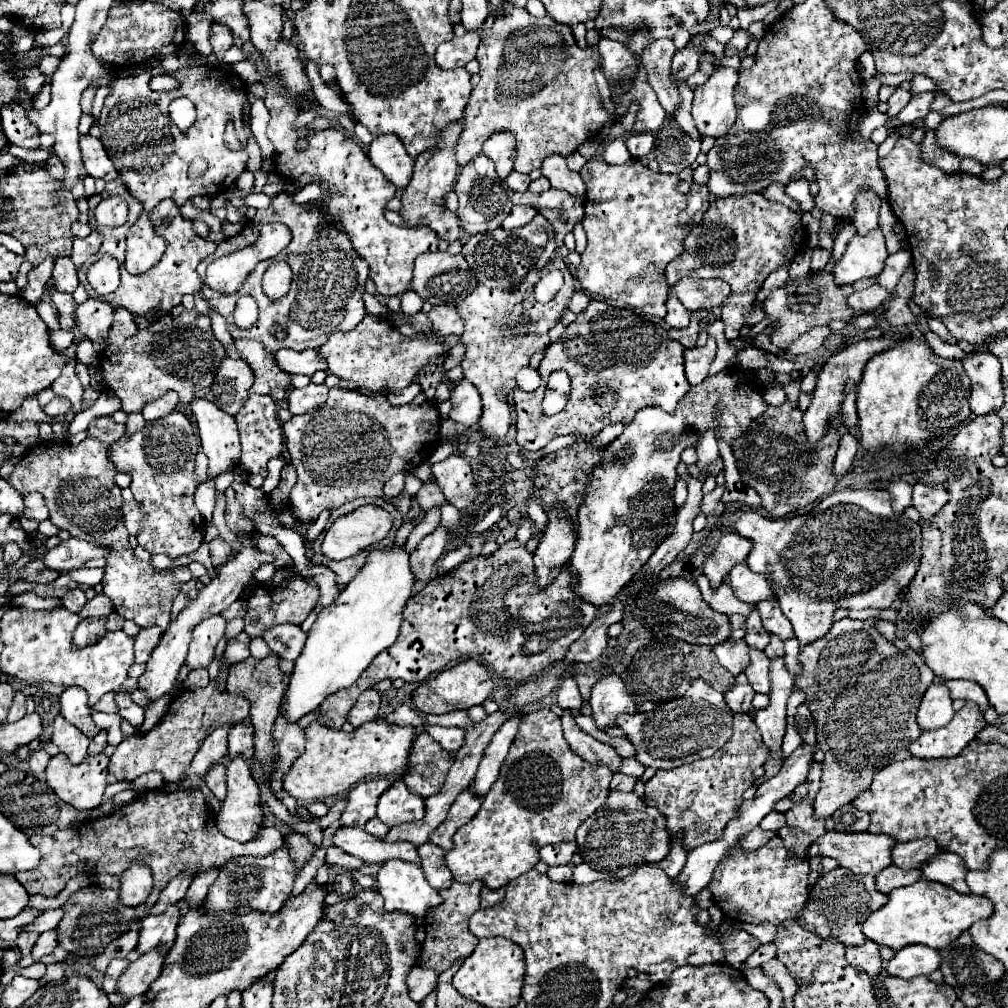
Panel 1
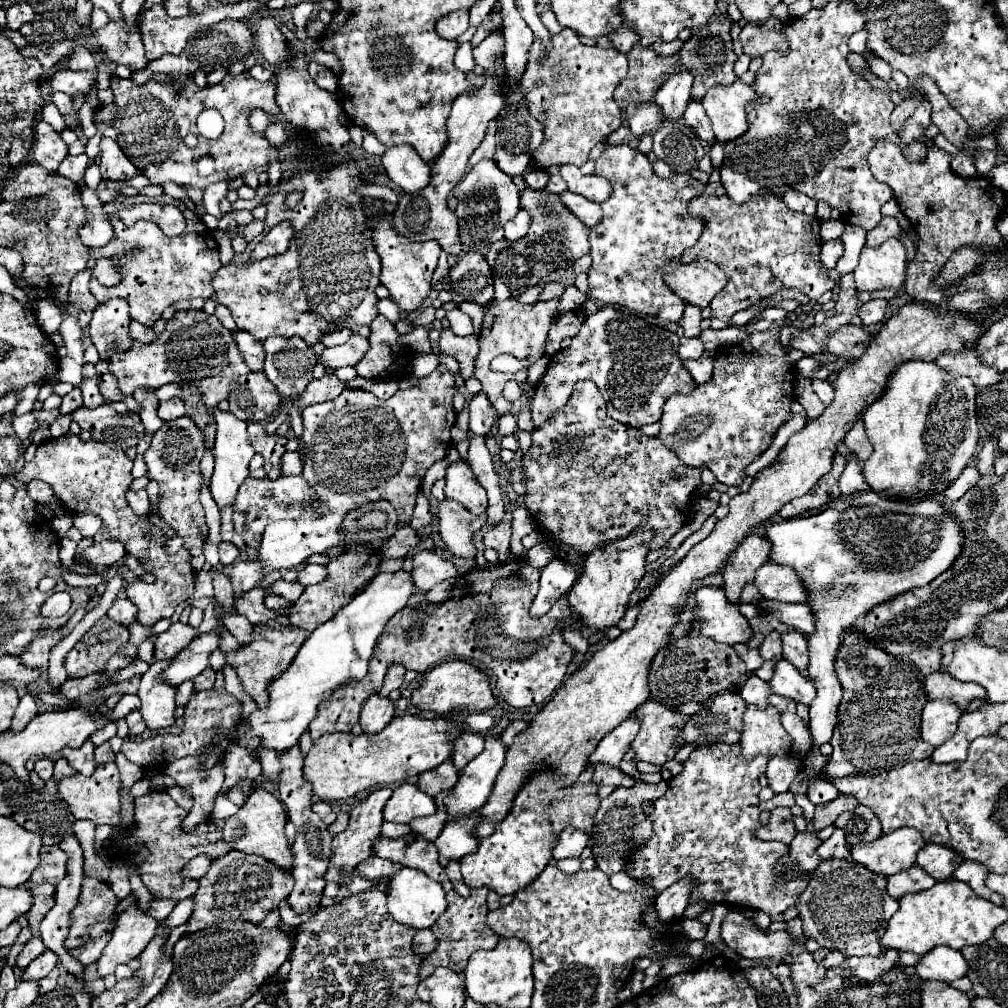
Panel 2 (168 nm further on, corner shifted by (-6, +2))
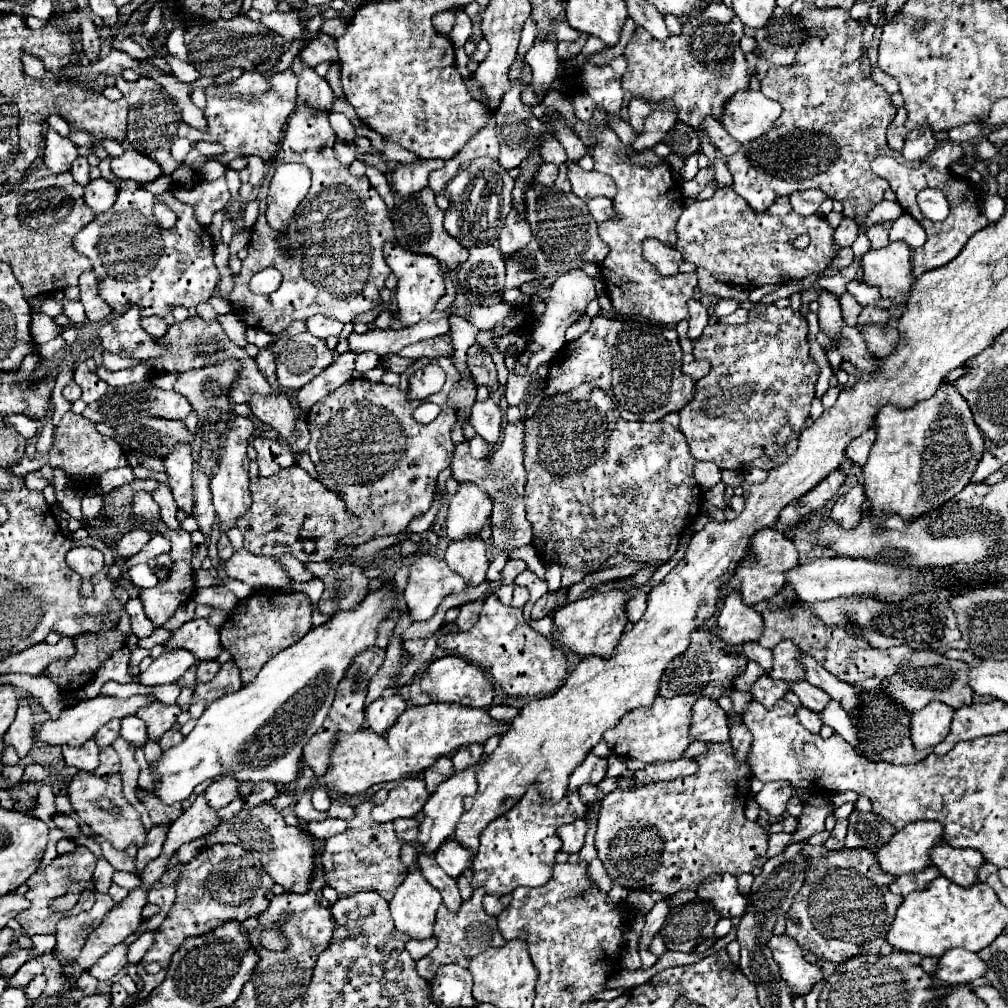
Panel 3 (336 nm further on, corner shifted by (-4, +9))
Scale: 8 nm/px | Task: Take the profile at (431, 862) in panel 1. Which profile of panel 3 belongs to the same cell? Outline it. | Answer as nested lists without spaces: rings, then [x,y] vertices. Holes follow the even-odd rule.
[[[464,870],[462,876],[458,876],[458,888],[462,894],[462,900],[468,900],[472,896],[472,886],[470,886],[470,870]]]

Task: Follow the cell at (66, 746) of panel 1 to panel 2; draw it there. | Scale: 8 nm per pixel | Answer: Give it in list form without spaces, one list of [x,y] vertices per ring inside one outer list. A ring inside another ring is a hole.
[[[86,741],[80,749],[62,749],[60,755],[70,763],[70,767],[74,767],[78,773],[82,775],[92,775],[96,769],[96,761],[94,761],[94,745],[90,741]]]

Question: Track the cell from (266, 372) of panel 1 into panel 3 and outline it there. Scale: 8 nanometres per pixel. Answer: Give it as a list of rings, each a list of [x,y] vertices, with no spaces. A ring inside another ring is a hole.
[[[308,332],[276,336],[270,348],[276,356],[276,376],[282,390],[300,390],[334,362],[324,340]]]

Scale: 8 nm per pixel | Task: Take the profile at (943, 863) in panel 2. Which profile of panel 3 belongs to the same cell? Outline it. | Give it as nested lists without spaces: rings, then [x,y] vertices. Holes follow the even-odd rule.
[[[936,844],[930,850],[932,864],[940,870],[942,876],[956,882],[958,886],[970,886],[976,882],[976,870],[984,864],[980,852],[972,848],[954,848],[948,844]]]

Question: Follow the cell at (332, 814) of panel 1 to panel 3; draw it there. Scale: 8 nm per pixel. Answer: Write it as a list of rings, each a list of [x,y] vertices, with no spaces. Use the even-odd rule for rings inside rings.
[[[326,818],[322,822],[310,822],[308,824],[308,832],[318,836],[318,838],[330,838],[334,834],[340,834],[348,828],[346,820],[334,820],[334,818]]]

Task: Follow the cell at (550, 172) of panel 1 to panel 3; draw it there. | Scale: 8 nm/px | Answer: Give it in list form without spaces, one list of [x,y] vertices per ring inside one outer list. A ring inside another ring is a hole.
[[[568,162],[568,180],[572,184],[572,192],[582,200],[596,196],[614,198],[616,194],[616,184],[610,176],[600,174],[596,170],[586,172],[576,162]]]

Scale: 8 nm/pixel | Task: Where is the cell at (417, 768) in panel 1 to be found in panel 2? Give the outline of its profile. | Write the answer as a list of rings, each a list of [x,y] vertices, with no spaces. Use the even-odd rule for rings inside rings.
[[[444,761],[442,765],[438,765],[436,769],[432,771],[426,771],[420,775],[420,781],[418,781],[418,787],[422,791],[426,791],[428,795],[438,795],[440,791],[446,791],[446,789],[452,789],[458,781],[458,771],[454,769],[452,761]]]

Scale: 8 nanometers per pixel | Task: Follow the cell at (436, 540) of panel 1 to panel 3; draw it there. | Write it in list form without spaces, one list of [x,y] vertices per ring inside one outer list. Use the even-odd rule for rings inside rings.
[[[416,554],[414,564],[410,564],[410,578],[404,590],[412,620],[432,618],[444,596],[462,592],[464,588],[464,578],[452,572],[442,558],[432,554]]]

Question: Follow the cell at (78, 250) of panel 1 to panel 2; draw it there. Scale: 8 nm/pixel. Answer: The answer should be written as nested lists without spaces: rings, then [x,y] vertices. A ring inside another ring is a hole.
[[[82,189],[82,203],[86,207],[86,223],[80,227],[78,235],[86,247],[102,247],[114,235],[110,213],[104,211],[104,203],[94,189]]]

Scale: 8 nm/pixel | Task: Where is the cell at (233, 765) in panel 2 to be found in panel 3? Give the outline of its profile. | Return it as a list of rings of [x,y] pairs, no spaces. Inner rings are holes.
[[[220,776],[220,780],[214,780],[208,788],[206,788],[206,802],[208,806],[212,806],[214,810],[230,804],[234,798],[238,798],[238,786],[242,782],[240,780],[232,780],[232,776]]]

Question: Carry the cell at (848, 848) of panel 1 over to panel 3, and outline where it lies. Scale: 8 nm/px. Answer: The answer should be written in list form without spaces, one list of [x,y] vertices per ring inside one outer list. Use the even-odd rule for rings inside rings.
[[[912,822],[898,830],[890,844],[884,844],[874,856],[880,868],[888,874],[902,876],[920,872],[930,864],[930,848],[942,840],[942,826],[938,822]]]

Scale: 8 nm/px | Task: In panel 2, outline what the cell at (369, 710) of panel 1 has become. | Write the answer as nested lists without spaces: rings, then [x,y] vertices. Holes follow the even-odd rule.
[[[372,695],[360,711],[360,725],[364,733],[378,733],[382,731],[392,719],[396,717],[396,707],[390,699]]]

